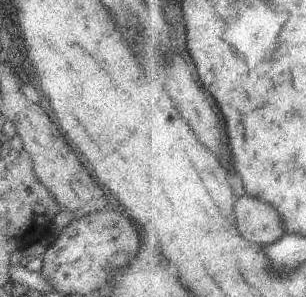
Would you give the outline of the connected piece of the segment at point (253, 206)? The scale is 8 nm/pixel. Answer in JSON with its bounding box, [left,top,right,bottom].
[235,195,287,245]

